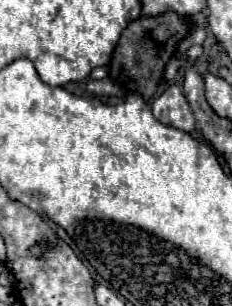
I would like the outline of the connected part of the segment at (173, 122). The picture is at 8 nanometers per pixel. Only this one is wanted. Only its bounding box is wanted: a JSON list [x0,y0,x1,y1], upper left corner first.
[152,85,194,133]

